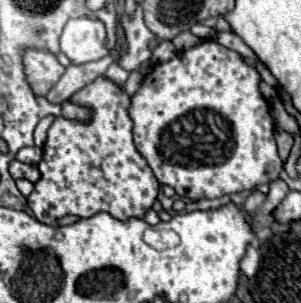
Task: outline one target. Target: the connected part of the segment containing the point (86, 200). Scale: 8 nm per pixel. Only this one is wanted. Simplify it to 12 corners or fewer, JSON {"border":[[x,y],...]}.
{"border":[[106,76],[70,96],[26,198],[42,224],[144,218],[158,180]]}

